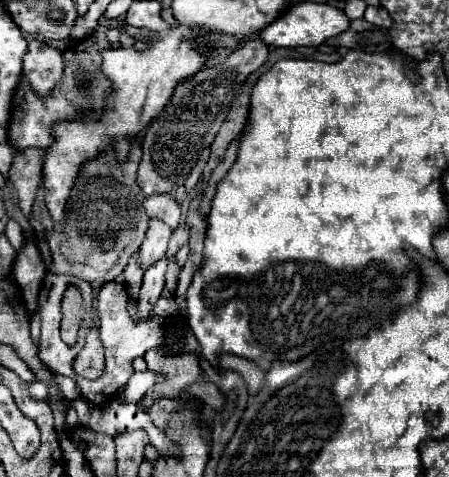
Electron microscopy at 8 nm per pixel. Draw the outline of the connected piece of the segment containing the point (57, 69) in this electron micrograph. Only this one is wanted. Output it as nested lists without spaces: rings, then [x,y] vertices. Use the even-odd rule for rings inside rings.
[[[26,35],[28,53],[24,57],[24,79],[32,85],[34,93],[48,95],[54,85],[64,77],[64,57],[58,49],[42,49],[44,43]]]

